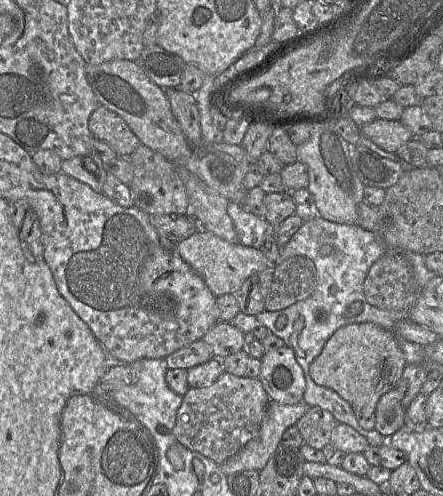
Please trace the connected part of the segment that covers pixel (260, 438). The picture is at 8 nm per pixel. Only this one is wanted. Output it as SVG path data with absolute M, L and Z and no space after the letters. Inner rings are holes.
M270 401L258 434L220 465L222 472L228 476L241 471L263 469L280 444L284 431L296 425L310 407L304 401L295 405Z

